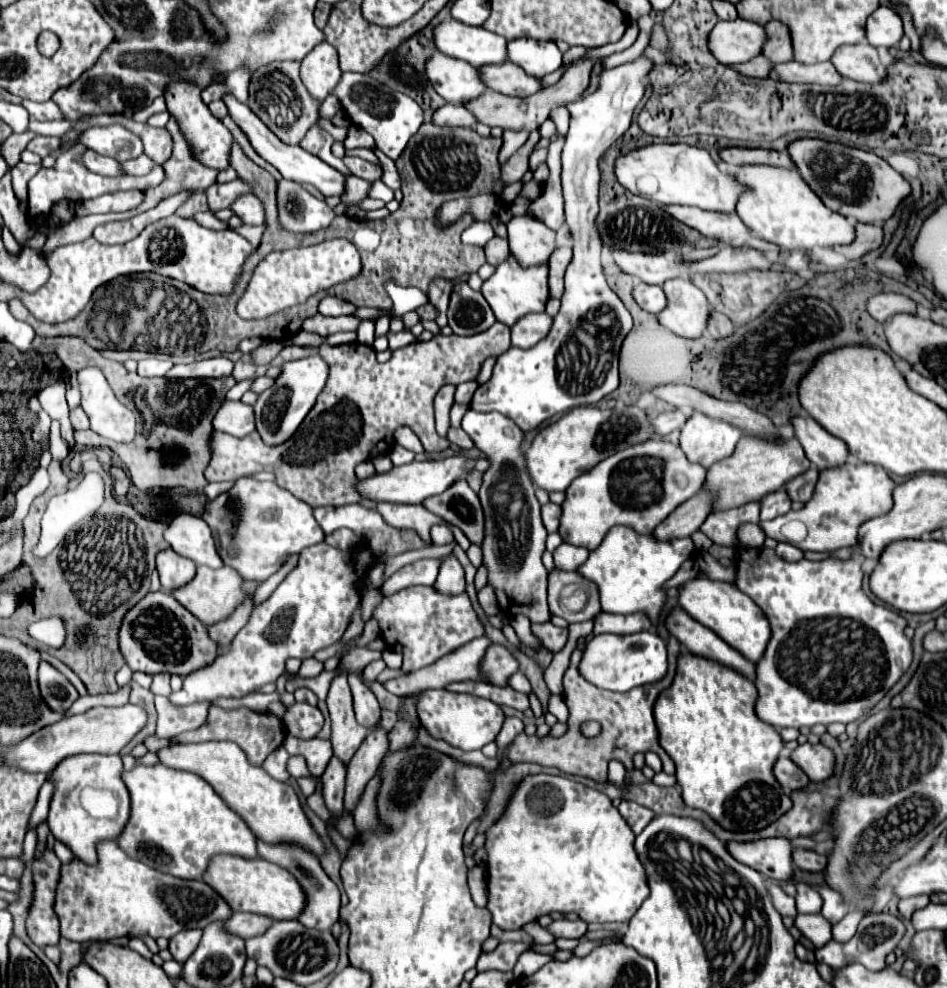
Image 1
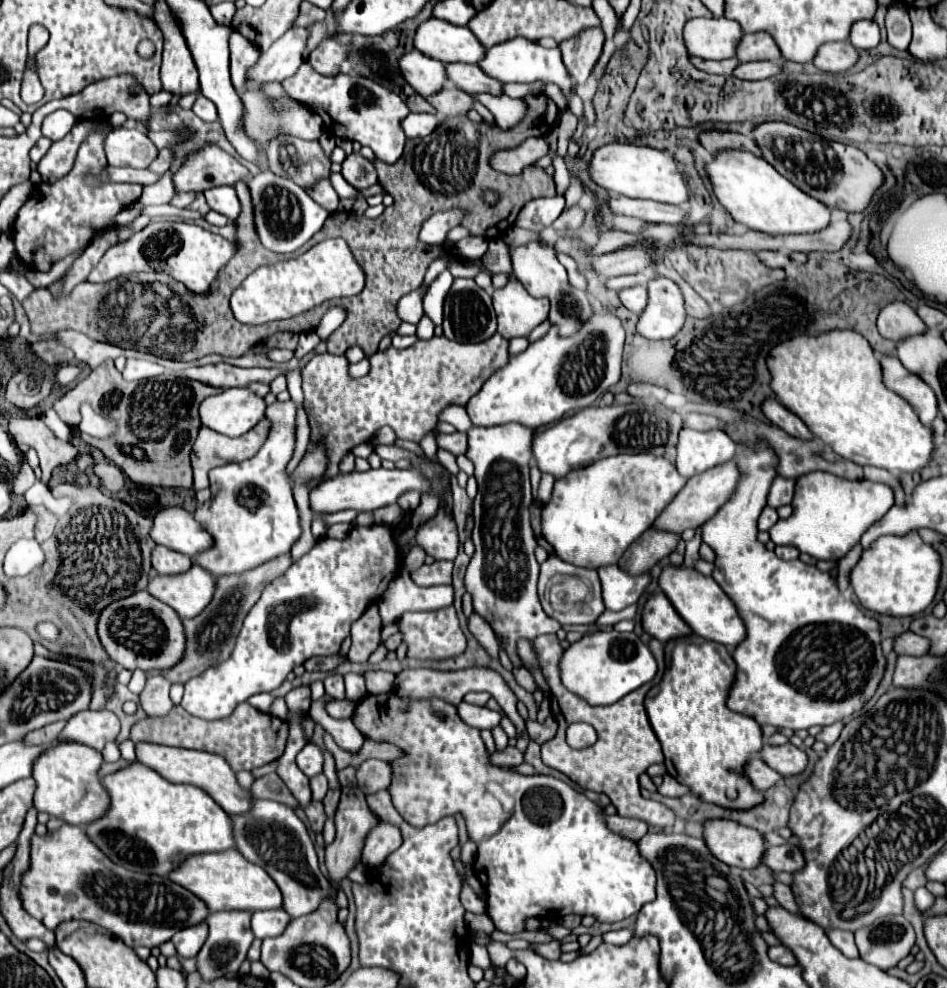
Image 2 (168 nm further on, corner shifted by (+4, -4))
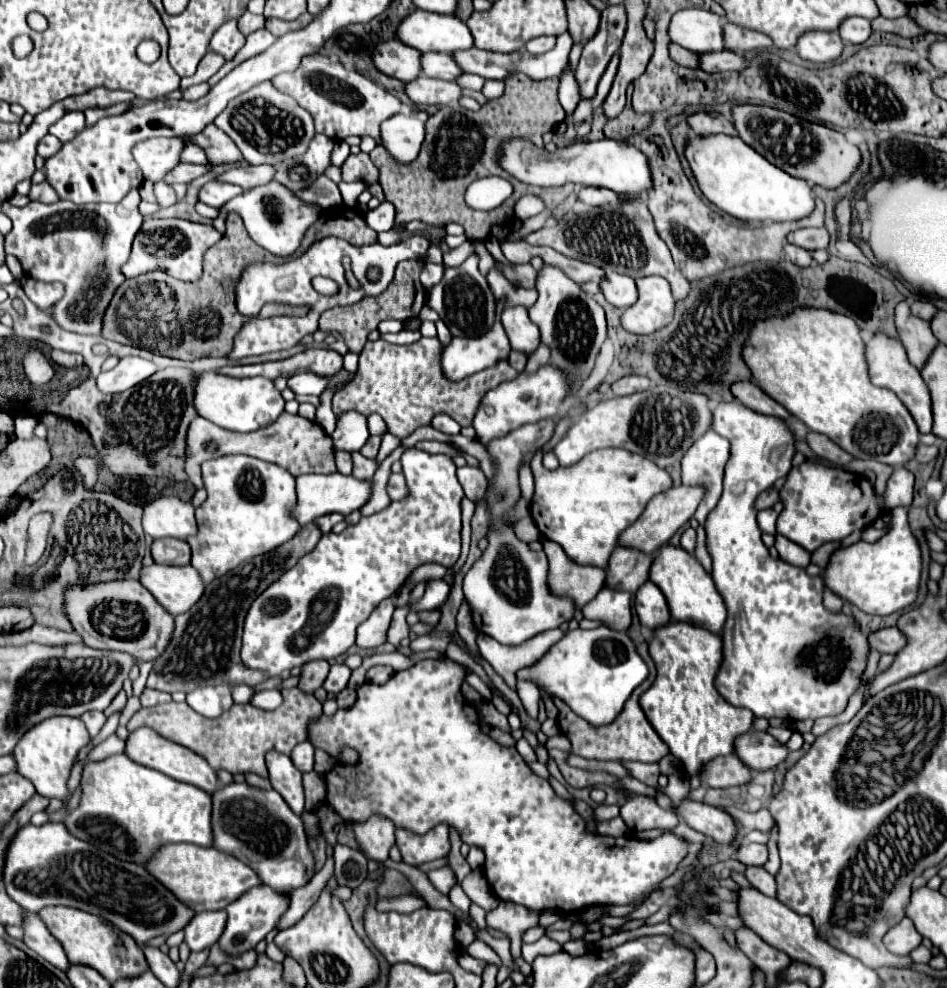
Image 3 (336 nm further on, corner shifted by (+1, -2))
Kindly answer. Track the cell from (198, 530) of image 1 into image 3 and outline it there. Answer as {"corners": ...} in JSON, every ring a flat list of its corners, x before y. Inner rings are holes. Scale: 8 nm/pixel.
{"corners":[[159,496,143,506,143,530,151,538,185,540,197,532,195,508,177,496]]}

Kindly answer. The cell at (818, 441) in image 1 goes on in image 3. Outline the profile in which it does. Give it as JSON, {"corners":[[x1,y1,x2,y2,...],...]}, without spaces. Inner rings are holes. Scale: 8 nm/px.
{"corners":[[745,380,745,382,735,382,731,386,731,394,741,402,745,404,747,408,751,410,757,410,759,414,773,414,773,416,779,416,783,420,789,418,789,412,777,404,773,398,769,398,755,382,751,380]]}

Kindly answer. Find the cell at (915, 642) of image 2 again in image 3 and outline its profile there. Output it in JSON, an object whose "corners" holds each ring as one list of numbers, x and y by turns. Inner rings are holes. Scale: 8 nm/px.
{"corners":[[881,628,867,636,869,650,877,650,879,654,897,654,905,646,905,636,897,632,897,628]]}

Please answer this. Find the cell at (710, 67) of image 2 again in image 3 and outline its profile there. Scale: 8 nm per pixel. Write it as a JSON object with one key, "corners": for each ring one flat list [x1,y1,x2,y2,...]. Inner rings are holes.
{"corners":[[675,42,669,44,669,56,671,56,677,64,681,64,681,66,697,68,697,64,699,64,699,54,693,54,693,52,689,52,689,50,683,50,683,48,681,48,679,44,675,44]]}

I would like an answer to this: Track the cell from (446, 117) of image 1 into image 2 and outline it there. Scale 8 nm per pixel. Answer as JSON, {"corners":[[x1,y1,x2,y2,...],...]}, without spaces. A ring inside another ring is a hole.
{"corners":[[428,112,408,114,402,122,402,128,404,128,406,138,416,138,416,136,432,134,440,122,442,122,442,118,438,114,428,114]]}

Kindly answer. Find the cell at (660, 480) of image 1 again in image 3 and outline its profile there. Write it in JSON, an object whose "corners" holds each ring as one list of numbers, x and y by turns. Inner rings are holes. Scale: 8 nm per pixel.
{"corners":[[542,448,533,454,531,470,535,492,531,500,531,516,539,532,565,550,577,564,605,568,611,552,617,548,619,534,633,524,645,504,659,492,669,490,671,476,641,454,623,448,595,450,579,464,557,470,543,468]]}

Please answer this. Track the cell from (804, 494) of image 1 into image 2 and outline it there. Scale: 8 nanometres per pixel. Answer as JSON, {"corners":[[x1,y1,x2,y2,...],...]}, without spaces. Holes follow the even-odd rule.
{"corners":[[776,476,768,494,768,506,780,508,784,504,792,504,794,498,794,490,796,490,796,480,794,478,784,478,784,476]]}

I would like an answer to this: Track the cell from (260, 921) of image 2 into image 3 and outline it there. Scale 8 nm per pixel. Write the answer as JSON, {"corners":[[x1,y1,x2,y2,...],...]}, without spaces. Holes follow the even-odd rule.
{"corners":[[329,855,325,866,309,880,309,884,297,888,297,890,291,894,289,910,281,916,281,920,279,920,279,924,277,924,277,930,289,928,289,926,293,926,297,920,301,920,301,916,317,902,317,896,323,892,323,888,325,888,327,882,331,880,329,876,333,876,333,873,334,859,332,855]]}

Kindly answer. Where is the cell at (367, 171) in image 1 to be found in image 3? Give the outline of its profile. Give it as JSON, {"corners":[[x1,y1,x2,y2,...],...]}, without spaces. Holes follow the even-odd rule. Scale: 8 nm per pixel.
{"corners":[[359,152,357,156,349,156,343,162,341,172,343,172,343,182,363,180,367,184,375,184,377,176,379,176,379,170,373,168,373,162,369,160,369,154,365,154,365,152]]}

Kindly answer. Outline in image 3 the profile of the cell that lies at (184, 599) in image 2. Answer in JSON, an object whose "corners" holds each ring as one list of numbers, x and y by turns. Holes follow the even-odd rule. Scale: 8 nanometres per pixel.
{"corners":[[143,566,139,582,171,616,187,612,205,588,193,566]]}

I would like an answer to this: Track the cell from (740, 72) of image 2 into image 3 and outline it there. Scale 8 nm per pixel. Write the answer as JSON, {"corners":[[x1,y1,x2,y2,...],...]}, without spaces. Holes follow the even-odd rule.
{"corners":[[719,50,719,52,705,52,699,54,699,68,703,72,729,72,729,70,741,70,745,68,743,56,729,52,729,50]]}

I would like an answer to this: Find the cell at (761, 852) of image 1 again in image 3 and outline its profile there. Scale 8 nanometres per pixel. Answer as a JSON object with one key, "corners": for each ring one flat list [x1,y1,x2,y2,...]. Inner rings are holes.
{"corners":[[681,800,673,812,683,818,693,830,705,834,707,838,713,838,715,842,729,844,737,834,735,820,721,808,695,802,695,800]]}

